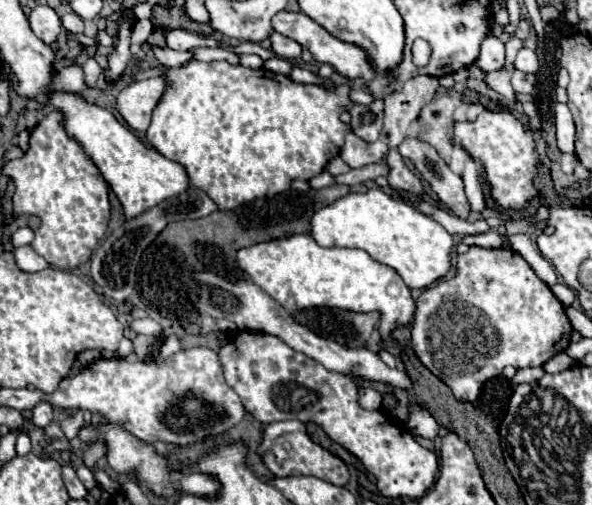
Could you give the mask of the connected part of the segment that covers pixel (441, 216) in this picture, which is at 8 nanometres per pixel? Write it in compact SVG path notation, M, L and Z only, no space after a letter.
M419 196L413 198L411 204L417 210L421 210L423 214L429 214L433 220L437 220L449 234L463 234L465 236L465 234L481 234L481 232L487 232L489 230L489 226L487 226L485 220L477 220L477 222L461 220L461 218L449 214L447 210L443 210L443 208L431 204L431 202L427 202L425 198L419 198Z

